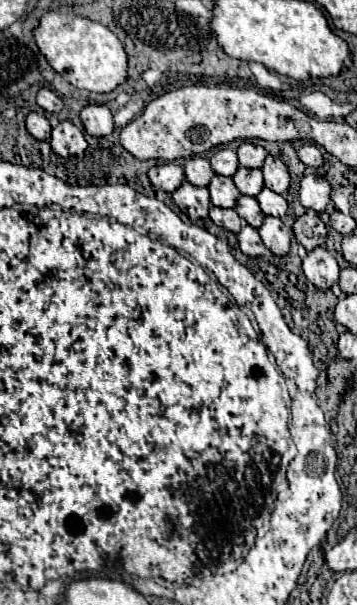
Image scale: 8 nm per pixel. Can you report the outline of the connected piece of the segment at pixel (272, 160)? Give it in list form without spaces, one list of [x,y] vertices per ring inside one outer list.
[[[267,156],[265,164],[263,164],[263,176],[265,176],[265,186],[271,188],[273,192],[287,192],[289,188],[289,172],[287,166],[275,158],[275,156]]]

